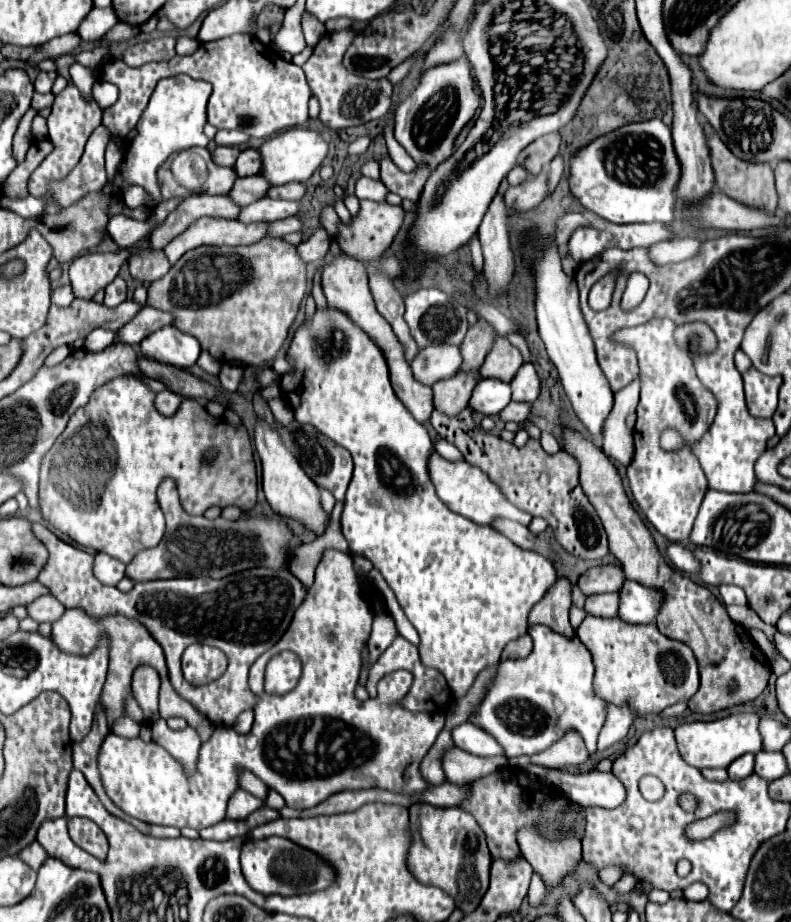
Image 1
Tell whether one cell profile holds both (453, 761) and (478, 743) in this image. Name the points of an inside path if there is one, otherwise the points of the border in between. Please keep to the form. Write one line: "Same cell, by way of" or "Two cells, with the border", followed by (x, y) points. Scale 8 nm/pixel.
Two cells, with the border (455, 747), (460, 748), (460, 750), (464, 750), (464, 752), (469, 752), (470, 754), (481, 757), (505, 756)

